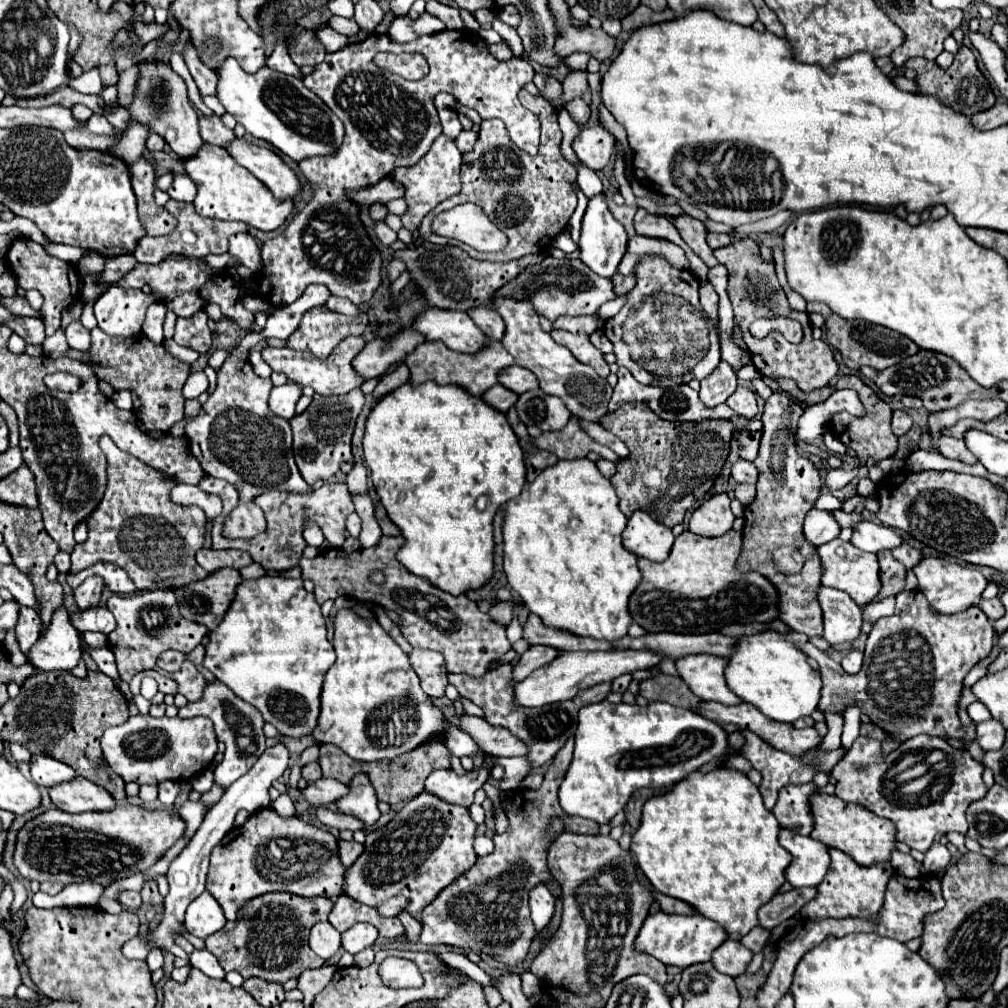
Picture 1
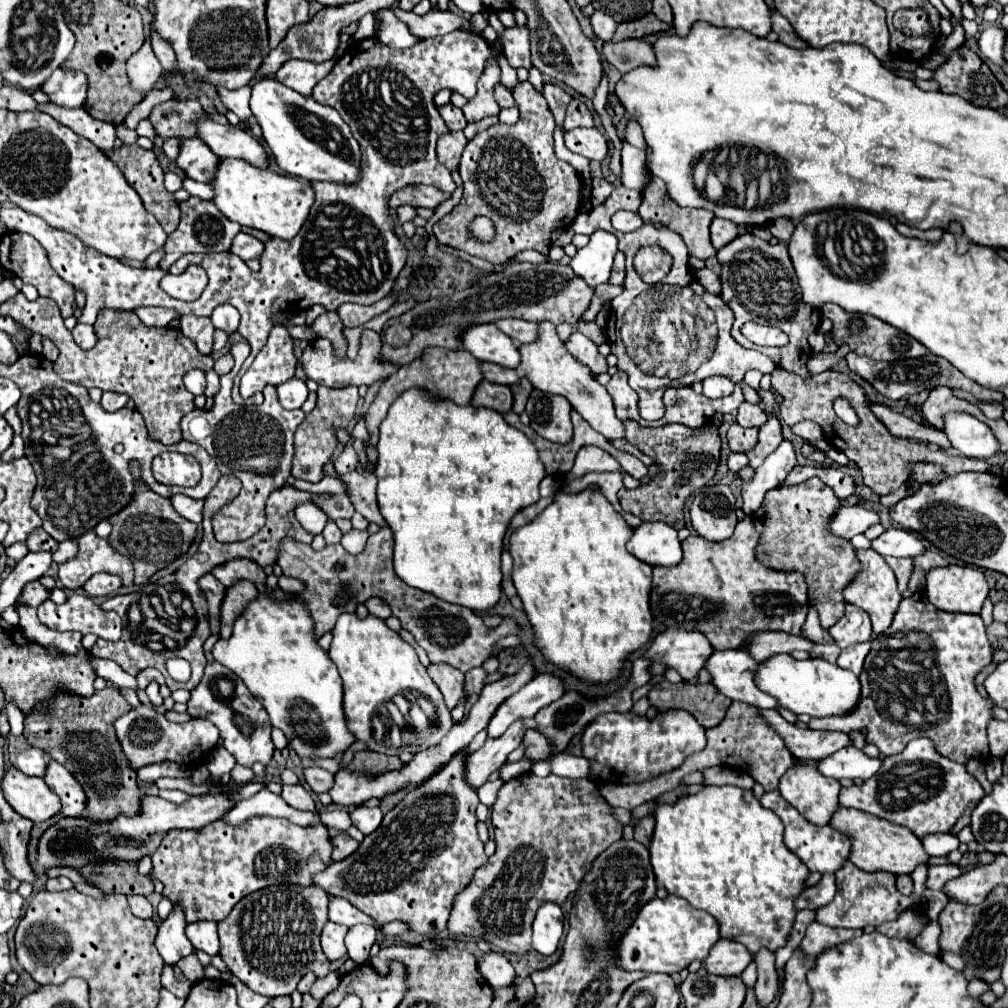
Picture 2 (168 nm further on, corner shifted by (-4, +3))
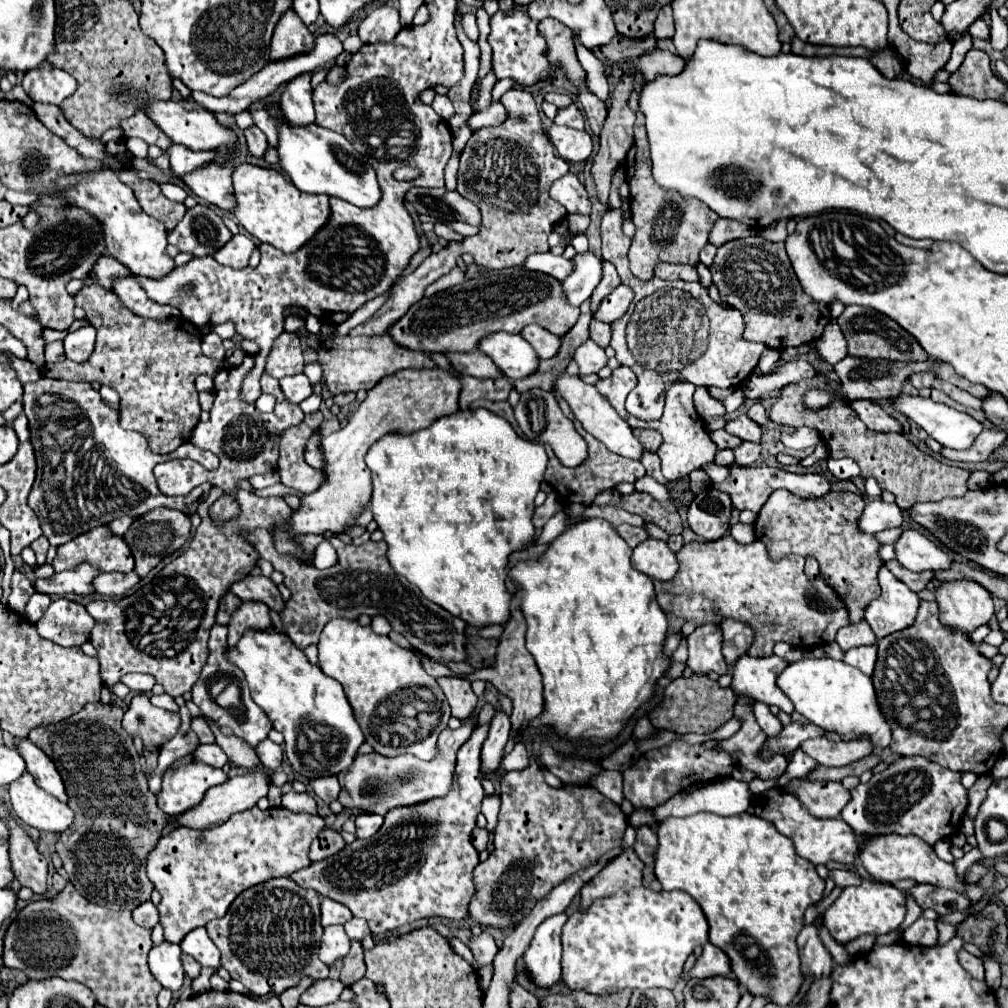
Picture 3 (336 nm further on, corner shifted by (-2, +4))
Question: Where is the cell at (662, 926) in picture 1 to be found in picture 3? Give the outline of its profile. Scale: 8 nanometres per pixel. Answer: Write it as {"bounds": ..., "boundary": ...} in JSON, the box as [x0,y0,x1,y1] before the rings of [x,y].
{"bounds":[563,886,709,994],"boundary":[[[645,886],[641,888],[635,888],[635,890],[623,890],[623,892],[617,892],[615,896],[611,898],[605,898],[605,900],[599,900],[595,904],[591,904],[587,908],[587,912],[573,912],[569,916],[569,920],[565,922],[563,926],[563,980],[569,988],[581,988],[581,990],[587,990],[587,992],[593,992],[593,994],[609,994],[609,992],[617,992],[617,990],[623,990],[623,988],[673,988],[681,976],[681,970],[683,970],[683,964],[685,960],[689,958],[689,954],[697,948],[697,946],[705,946],[709,942],[709,924],[707,924],[707,918],[701,910],[701,906],[685,892],[681,890],[671,890],[671,892],[653,892]]]}

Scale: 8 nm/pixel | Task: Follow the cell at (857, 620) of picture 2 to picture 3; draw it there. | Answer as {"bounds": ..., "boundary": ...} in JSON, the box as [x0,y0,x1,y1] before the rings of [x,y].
{"bounds":[835,620,877,652],"boundary":[[[865,620],[857,622],[857,624],[847,624],[837,632],[835,642],[841,646],[843,652],[855,648],[855,646],[865,646],[865,644],[877,644],[877,638],[873,634],[873,630],[869,628],[869,624]]]}

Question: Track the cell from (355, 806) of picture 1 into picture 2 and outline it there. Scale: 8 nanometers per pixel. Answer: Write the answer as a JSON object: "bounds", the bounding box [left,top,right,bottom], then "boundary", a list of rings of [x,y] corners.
{"bounds":[351,807,383,835],"boundary":[[[355,807],[355,809],[351,811],[351,821],[353,821],[353,825],[355,825],[361,833],[365,833],[365,835],[373,833],[373,831],[381,825],[381,819],[383,819],[383,813],[381,813],[379,807],[373,807],[373,809],[369,809],[369,807]]]}

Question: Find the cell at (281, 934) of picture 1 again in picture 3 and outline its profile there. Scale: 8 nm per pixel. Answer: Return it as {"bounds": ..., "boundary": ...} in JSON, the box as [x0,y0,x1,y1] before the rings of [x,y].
{"bounds":[205,878,329,996],"boundary":[[[273,878],[241,892],[223,918],[213,920],[205,926],[209,938],[221,950],[221,966],[231,974],[233,980],[239,980],[257,996],[265,996],[269,992],[281,994],[283,990],[295,986],[303,976],[311,976],[313,980],[327,978],[329,966],[323,964],[317,956],[323,934],[319,902],[321,898],[317,896],[317,892],[293,884],[291,878]]]}

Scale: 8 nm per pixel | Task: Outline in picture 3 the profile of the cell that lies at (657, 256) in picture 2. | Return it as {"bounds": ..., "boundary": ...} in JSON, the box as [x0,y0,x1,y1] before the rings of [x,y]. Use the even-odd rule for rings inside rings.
{"bounds":[625,112,719,280],"boundary":[[[637,112],[635,122],[635,144],[625,158],[625,172],[631,190],[631,220],[637,226],[633,236],[633,244],[629,248],[629,268],[633,276],[639,280],[651,280],[653,268],[657,262],[673,262],[673,264],[697,264],[699,252],[707,244],[707,236],[719,218],[709,206],[701,200],[681,198],[677,192],[665,192],[651,174],[651,152],[645,132],[645,116]],[[665,232],[673,232],[673,236],[665,236]]]}

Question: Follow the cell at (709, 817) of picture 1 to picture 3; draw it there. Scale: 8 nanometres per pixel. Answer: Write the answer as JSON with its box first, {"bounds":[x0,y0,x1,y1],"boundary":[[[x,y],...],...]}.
{"bounds":[655,812,825,1006],"boundary":[[[697,812],[685,818],[665,818],[657,828],[659,846],[655,854],[655,876],[663,890],[687,892],[705,912],[709,920],[709,942],[719,946],[731,960],[731,968],[739,984],[753,996],[767,994],[771,1002],[785,1006],[801,988],[801,968],[795,938],[803,928],[803,912],[823,898],[825,880],[815,872],[815,866],[801,860],[793,852],[787,836],[781,836],[769,820],[755,814],[717,816]]]}

